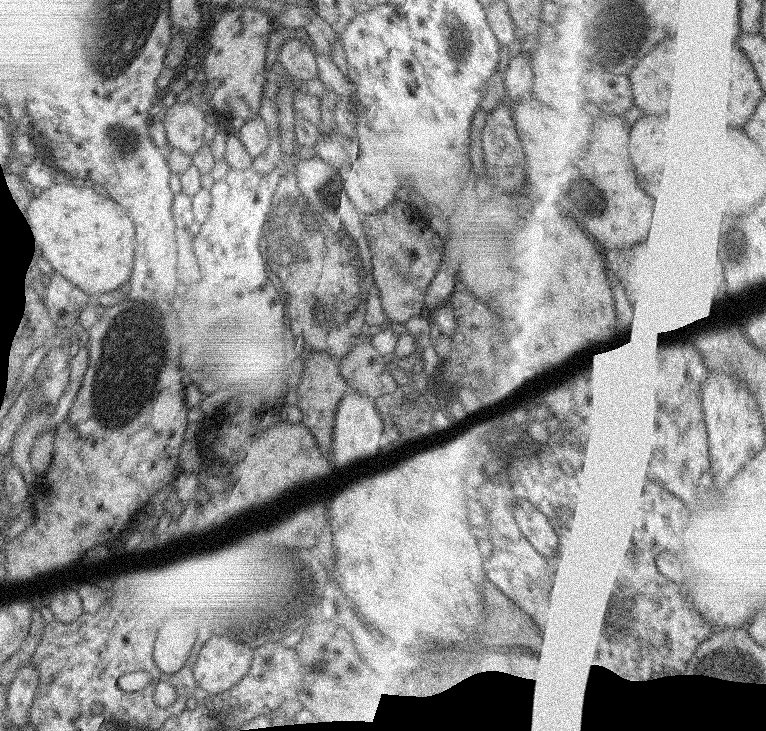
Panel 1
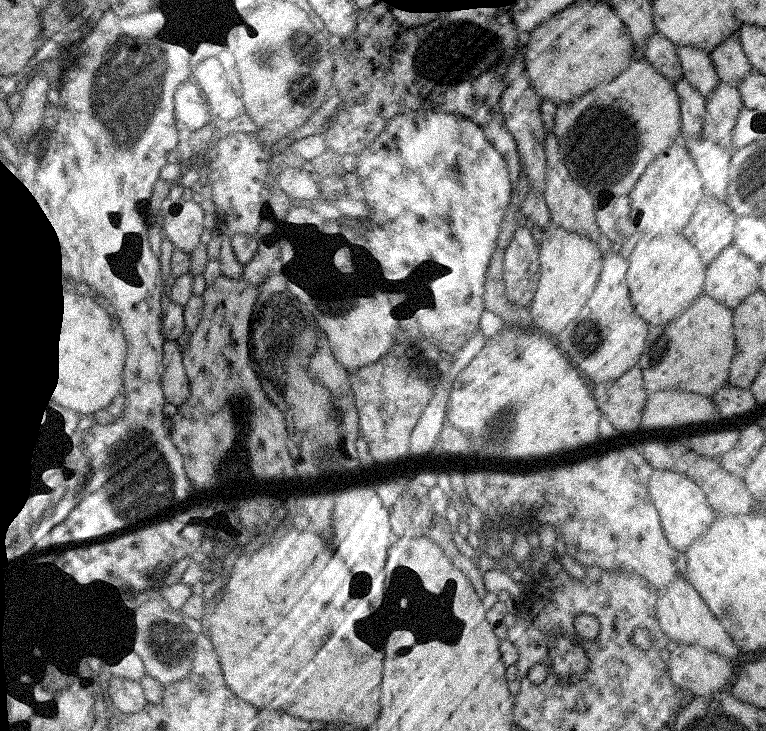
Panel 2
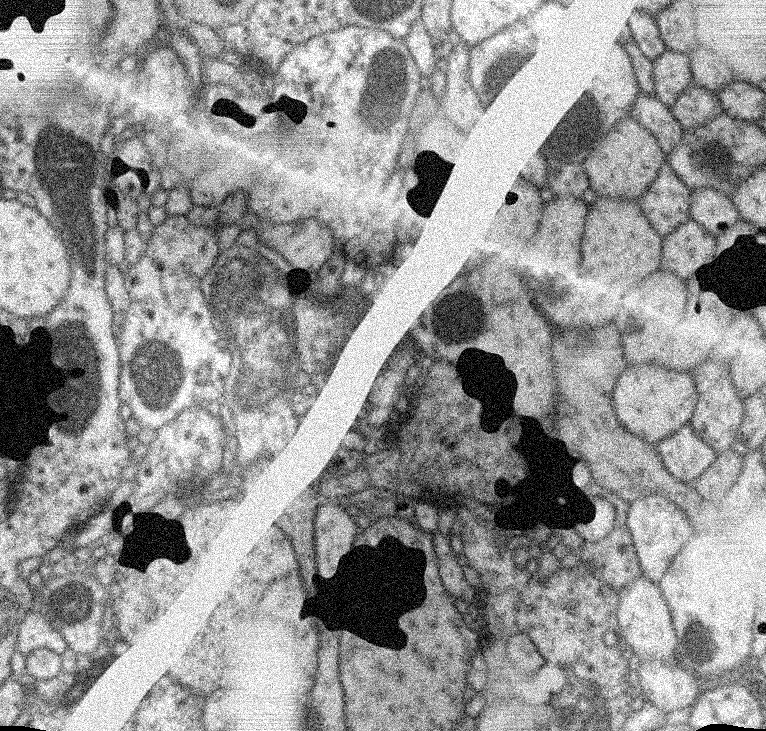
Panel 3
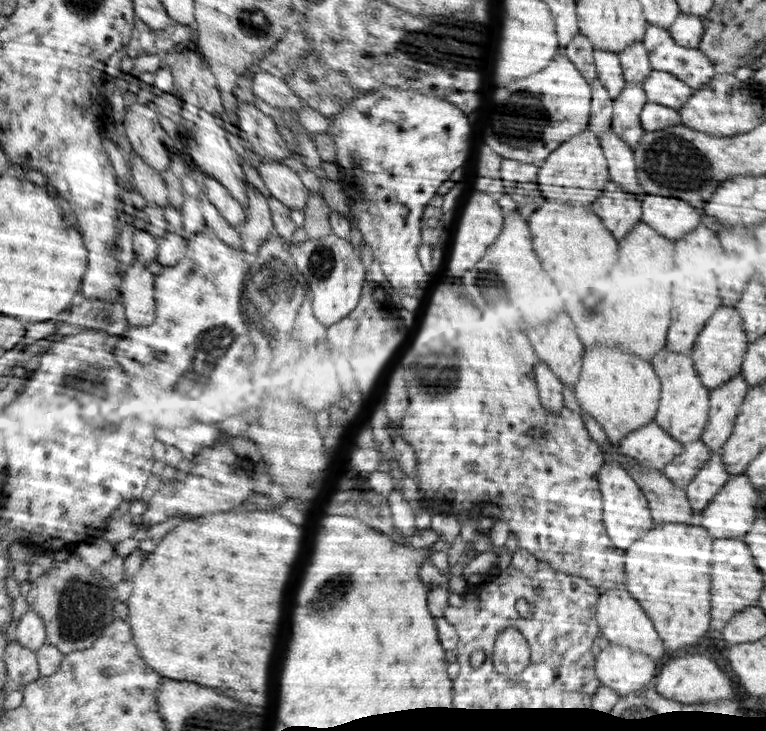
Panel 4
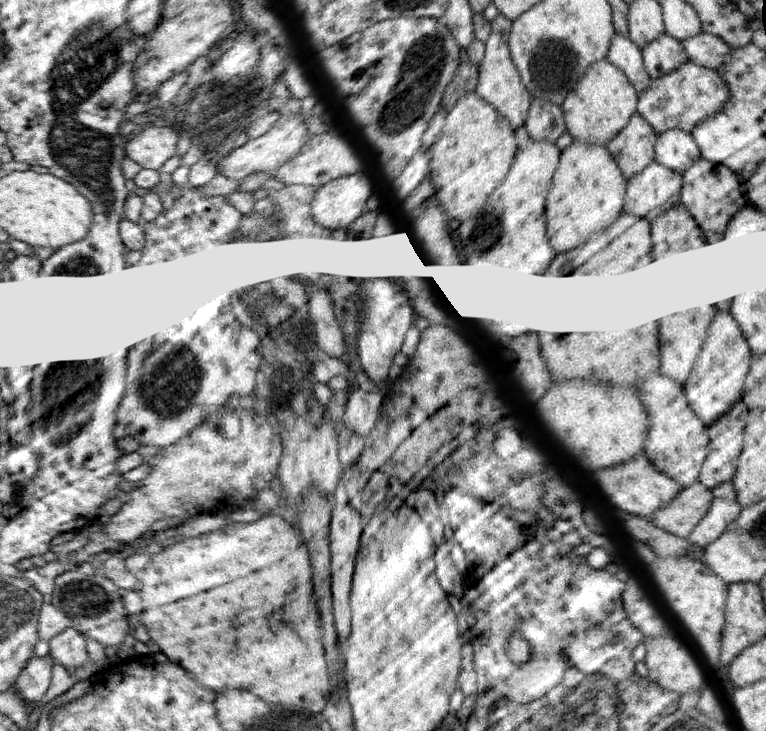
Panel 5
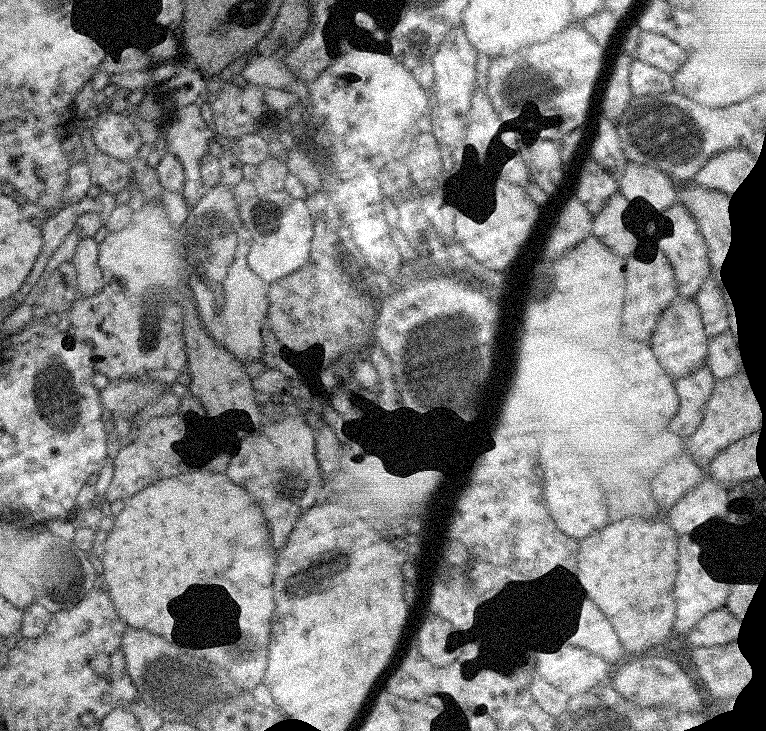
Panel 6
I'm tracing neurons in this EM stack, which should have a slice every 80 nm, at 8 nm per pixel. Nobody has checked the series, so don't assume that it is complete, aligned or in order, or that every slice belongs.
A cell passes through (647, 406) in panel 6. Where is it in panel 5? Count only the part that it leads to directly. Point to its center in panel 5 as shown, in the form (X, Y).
(679, 442)

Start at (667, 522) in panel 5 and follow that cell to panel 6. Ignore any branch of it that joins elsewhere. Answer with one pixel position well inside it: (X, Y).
(658, 452)

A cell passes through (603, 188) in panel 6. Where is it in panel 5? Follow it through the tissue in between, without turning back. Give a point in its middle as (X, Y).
(635, 149)

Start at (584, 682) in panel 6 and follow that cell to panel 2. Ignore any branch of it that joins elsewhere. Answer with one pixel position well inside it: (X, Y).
(700, 672)

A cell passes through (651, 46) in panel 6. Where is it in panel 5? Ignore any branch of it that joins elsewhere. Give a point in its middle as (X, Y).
(680, 21)

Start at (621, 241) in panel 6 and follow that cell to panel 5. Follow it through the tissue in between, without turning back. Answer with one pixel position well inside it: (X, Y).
(656, 190)

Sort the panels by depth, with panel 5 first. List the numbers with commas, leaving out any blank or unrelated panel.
5, 3, 1, 2, 4, 6

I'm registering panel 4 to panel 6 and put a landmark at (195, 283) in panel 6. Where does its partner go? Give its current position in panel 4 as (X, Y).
(259, 333)

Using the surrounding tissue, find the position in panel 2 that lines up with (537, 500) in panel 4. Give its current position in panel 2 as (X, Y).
(579, 512)

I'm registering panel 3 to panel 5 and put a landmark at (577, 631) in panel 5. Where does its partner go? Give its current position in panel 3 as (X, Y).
(577, 638)

